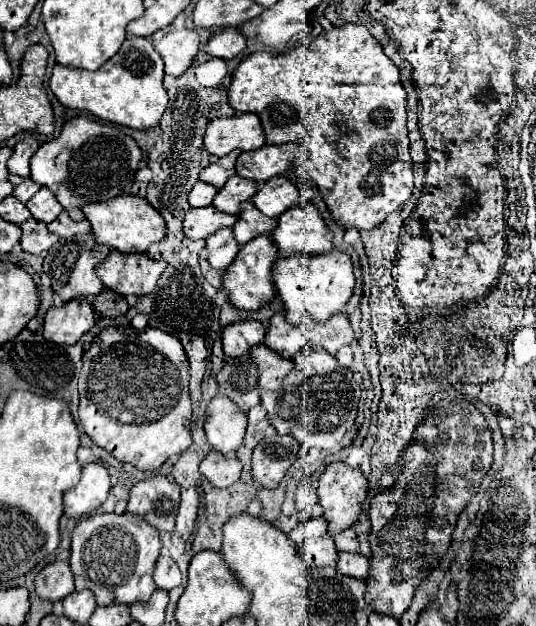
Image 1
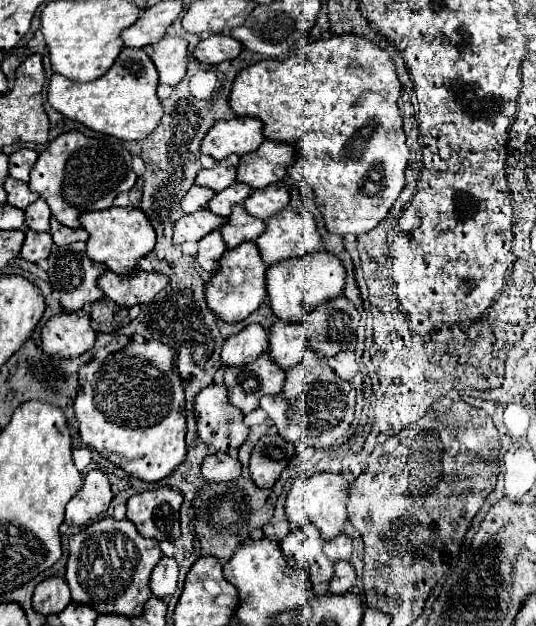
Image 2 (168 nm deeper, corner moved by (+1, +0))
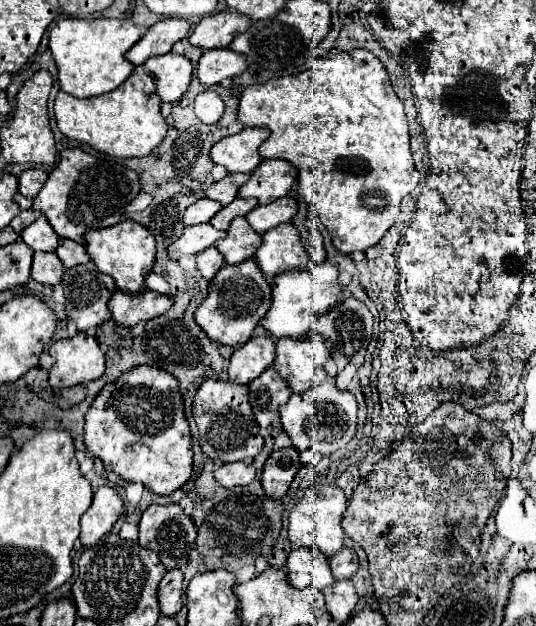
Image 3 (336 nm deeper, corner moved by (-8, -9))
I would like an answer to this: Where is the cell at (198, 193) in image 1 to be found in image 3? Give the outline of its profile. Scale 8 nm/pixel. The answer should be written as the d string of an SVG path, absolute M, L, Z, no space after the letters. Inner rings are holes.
M200 198L196 200L194 204L190 204L182 216L182 222L186 226L194 226L194 224L204 224L204 222L210 222L210 218L220 210L222 206L208 200L208 198Z

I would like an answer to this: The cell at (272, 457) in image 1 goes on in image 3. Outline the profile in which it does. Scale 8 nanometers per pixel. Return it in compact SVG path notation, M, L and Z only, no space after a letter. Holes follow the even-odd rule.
M282 448L282 450L274 450L272 456L266 460L264 464L264 472L262 472L262 488L268 494L268 498L282 498L296 472L300 470L302 462L300 462L300 454L294 448Z

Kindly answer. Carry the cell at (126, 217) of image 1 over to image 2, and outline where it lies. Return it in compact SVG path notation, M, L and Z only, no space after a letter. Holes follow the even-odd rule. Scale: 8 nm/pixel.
M109 207L103 211L89 211L79 217L81 227L89 233L87 255L105 263L111 271L127 275L137 269L141 257L149 255L155 247L155 229L147 221L145 213L137 207Z

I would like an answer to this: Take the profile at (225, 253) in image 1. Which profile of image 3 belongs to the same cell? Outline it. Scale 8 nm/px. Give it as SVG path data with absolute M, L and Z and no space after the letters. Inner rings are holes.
M210 246L210 248L202 250L200 254L196 254L196 266L198 266L198 270L202 272L202 276L206 280L212 280L214 274L222 268L222 264L224 264L224 258L216 252L214 246Z

